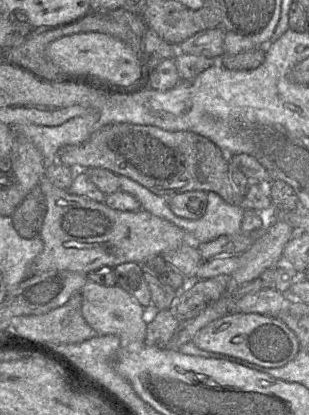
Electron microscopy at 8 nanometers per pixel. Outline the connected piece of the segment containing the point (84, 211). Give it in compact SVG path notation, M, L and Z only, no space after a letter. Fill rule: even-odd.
M45 168L38 186L45 196L47 211L39 235L43 250L29 266L29 276L48 271L89 275L101 268L115 268L124 263L143 264L151 257L162 256L183 245L197 247L192 234L147 211L118 211L56 187L47 178Z

